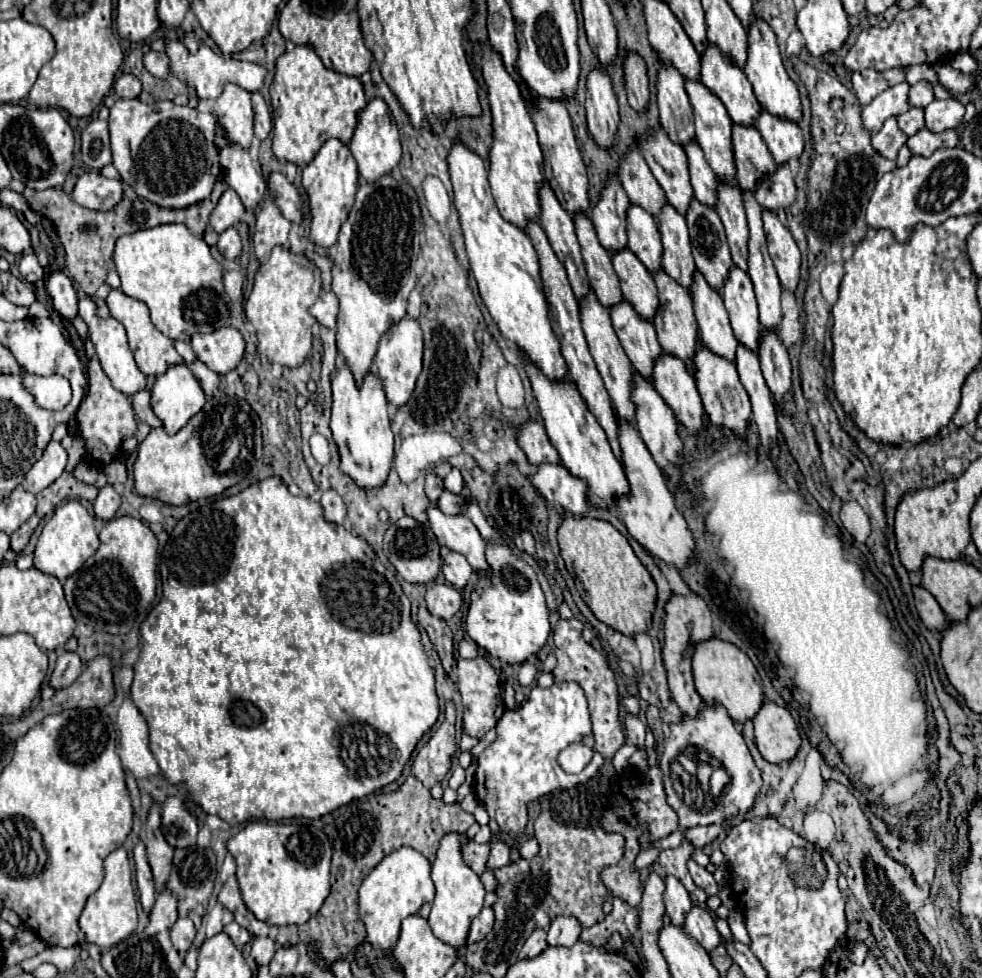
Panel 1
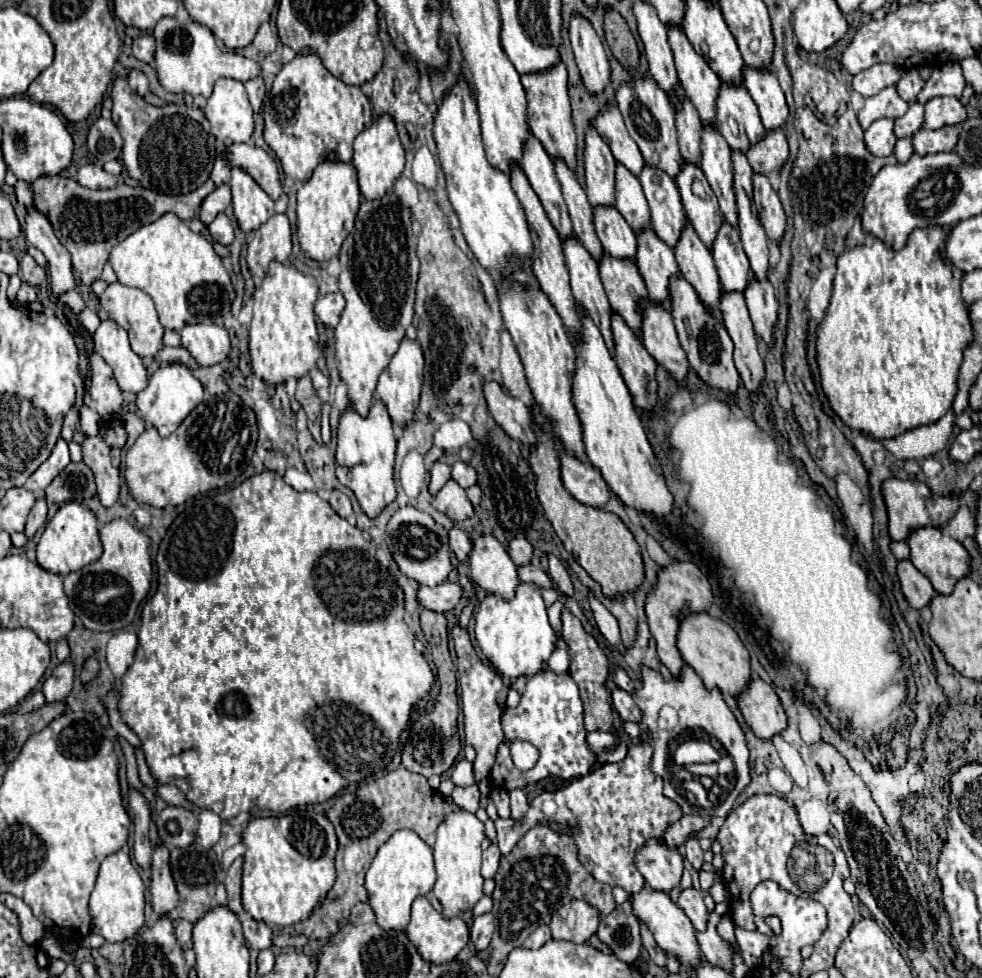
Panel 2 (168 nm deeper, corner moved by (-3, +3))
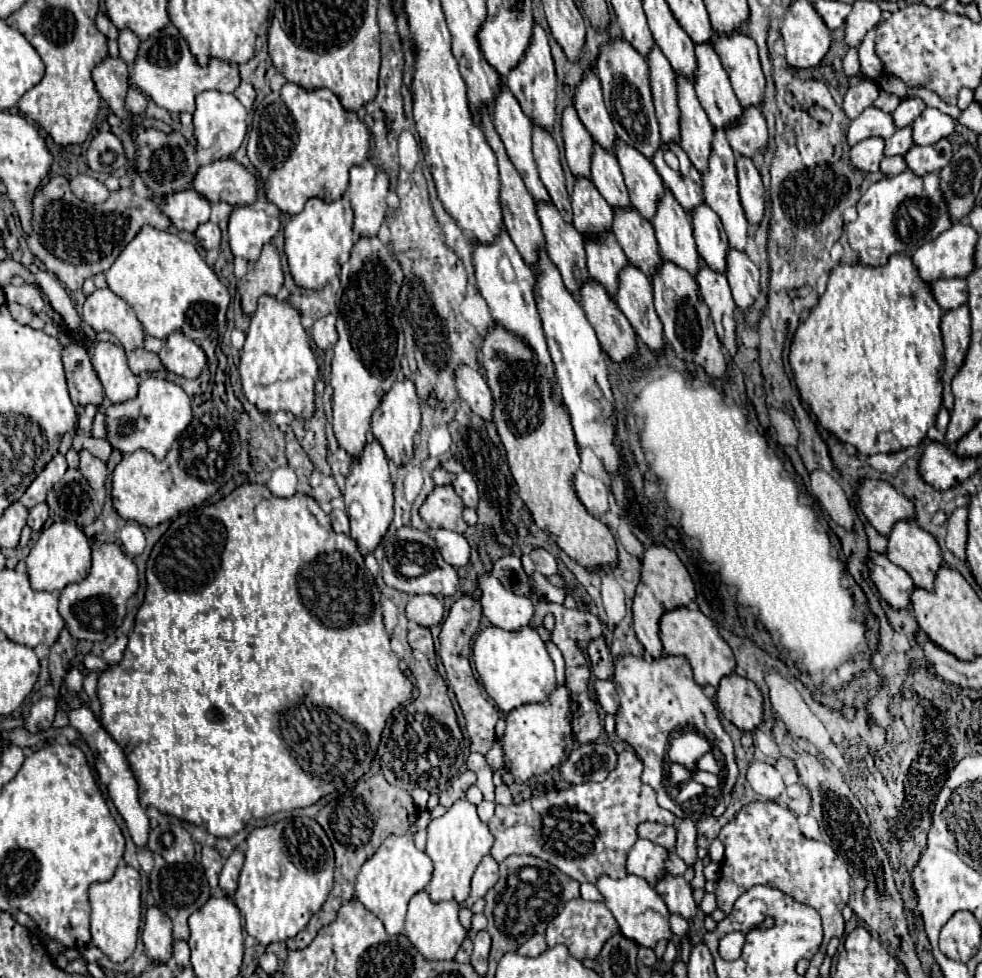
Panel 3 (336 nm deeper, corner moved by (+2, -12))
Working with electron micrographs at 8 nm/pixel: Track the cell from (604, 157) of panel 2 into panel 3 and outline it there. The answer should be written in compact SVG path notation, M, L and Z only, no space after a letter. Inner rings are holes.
M566 107L562 115L562 137L566 145L566 161L574 177L592 179L590 165L594 153L594 141L582 121L576 115L574 107Z

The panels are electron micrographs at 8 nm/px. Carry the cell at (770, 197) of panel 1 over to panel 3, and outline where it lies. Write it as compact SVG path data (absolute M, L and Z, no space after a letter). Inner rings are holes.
M744 109L742 123L726 131L730 147L736 155L752 159L756 153L766 153L768 147L768 127L760 109Z

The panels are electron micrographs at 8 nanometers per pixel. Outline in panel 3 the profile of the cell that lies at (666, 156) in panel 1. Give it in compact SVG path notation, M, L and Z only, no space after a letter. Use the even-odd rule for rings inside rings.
M616 41L612 45L604 45L600 49L600 57L596 63L596 71L602 83L604 91L604 103L608 107L608 113L612 117L614 129L618 139L622 139L626 145L640 151L646 159L652 159L654 153L660 149L660 129L658 119L654 115L654 99L650 91L650 73L648 63L638 55L630 43Z

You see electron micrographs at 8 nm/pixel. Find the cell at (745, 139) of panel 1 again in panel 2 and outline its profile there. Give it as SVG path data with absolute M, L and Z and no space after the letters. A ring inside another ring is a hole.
M721 82L719 96L717 96L717 128L723 134L723 138L729 142L729 146L733 150L741 150L741 152L747 152L747 148L751 144L759 142L765 136L765 126L761 124L757 106L751 100L751 94L747 92L745 86Z

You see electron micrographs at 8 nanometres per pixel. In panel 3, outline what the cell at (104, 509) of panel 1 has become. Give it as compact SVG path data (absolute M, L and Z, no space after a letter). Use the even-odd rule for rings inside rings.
M82 449L80 451L80 473L86 477L86 481L90 483L92 489L102 489L106 483L106 463L100 461L98 457L94 457L90 451Z

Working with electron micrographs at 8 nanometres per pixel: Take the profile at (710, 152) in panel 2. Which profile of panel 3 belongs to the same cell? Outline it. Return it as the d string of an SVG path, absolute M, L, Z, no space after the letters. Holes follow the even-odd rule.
M676 75L678 83L678 103L682 111L682 141L680 147L686 151L692 165L704 173L708 167L712 141L714 141L714 127L708 121L706 111L698 103L694 95L694 87L686 77Z

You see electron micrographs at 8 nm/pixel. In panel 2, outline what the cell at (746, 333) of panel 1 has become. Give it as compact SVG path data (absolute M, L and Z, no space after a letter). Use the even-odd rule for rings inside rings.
M725 220L719 226L713 244L713 258L721 278L721 286L727 292L743 292L751 278L751 266L747 254L743 252L739 232L735 226L727 224Z

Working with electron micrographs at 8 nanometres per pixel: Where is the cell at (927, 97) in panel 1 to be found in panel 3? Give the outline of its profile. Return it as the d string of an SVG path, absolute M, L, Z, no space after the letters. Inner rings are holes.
M880 91L880 97L874 101L874 105L886 113L894 113L894 109L900 105L900 97L892 95L892 93L886 93L886 91Z

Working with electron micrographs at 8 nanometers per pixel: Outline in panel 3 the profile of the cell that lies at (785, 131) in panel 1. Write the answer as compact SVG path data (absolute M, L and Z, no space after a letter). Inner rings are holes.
M732 33L730 37L716 35L714 49L720 55L732 89L742 107L760 107L764 103L766 79L758 59L758 47L746 33Z

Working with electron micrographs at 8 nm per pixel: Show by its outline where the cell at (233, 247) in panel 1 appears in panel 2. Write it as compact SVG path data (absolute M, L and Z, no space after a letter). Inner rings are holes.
M223 212L207 228L215 242L219 242L223 246L229 246L233 242L233 226L231 226L231 220Z

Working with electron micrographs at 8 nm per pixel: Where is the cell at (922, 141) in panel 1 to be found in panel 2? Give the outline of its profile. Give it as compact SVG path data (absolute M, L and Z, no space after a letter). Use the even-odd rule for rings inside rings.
M947 126L947 128L939 128L939 130L921 128L913 136L913 148L919 156L937 154L937 152L953 152L955 144L957 144L955 126Z

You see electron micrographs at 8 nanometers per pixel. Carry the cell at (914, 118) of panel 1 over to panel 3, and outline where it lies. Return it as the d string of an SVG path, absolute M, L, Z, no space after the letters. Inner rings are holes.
M902 127L892 137L886 139L884 155L906 155L912 145L914 145L914 141L912 141L912 127Z

